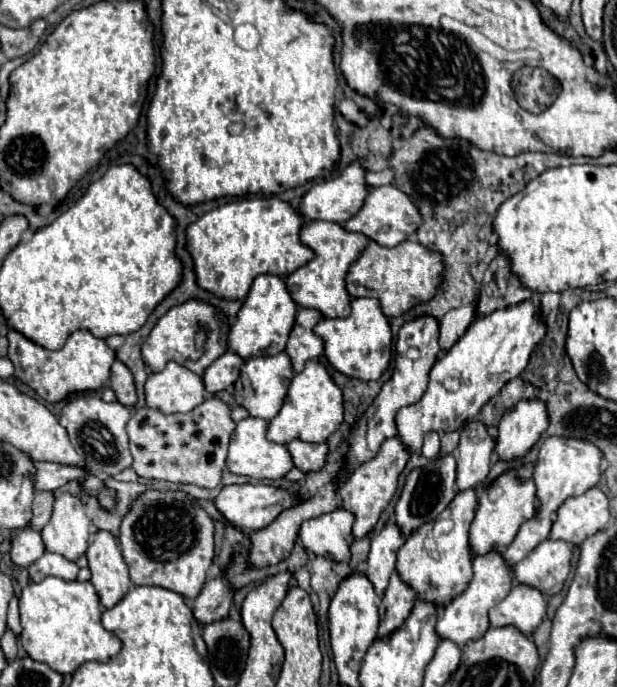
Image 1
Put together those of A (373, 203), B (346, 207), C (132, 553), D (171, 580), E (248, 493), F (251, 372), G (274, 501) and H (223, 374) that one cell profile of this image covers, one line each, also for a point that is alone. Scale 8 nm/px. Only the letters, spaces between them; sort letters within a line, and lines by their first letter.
A
B
C D
E G
F
H

